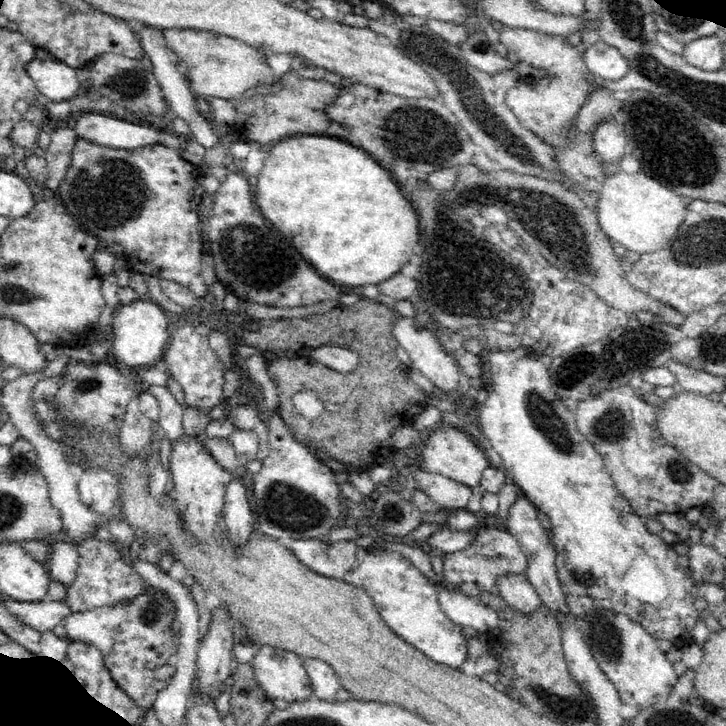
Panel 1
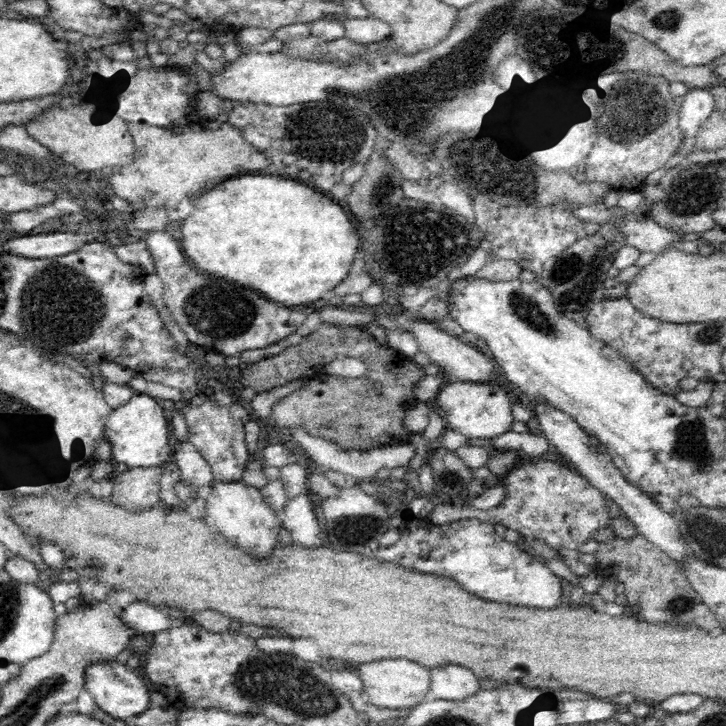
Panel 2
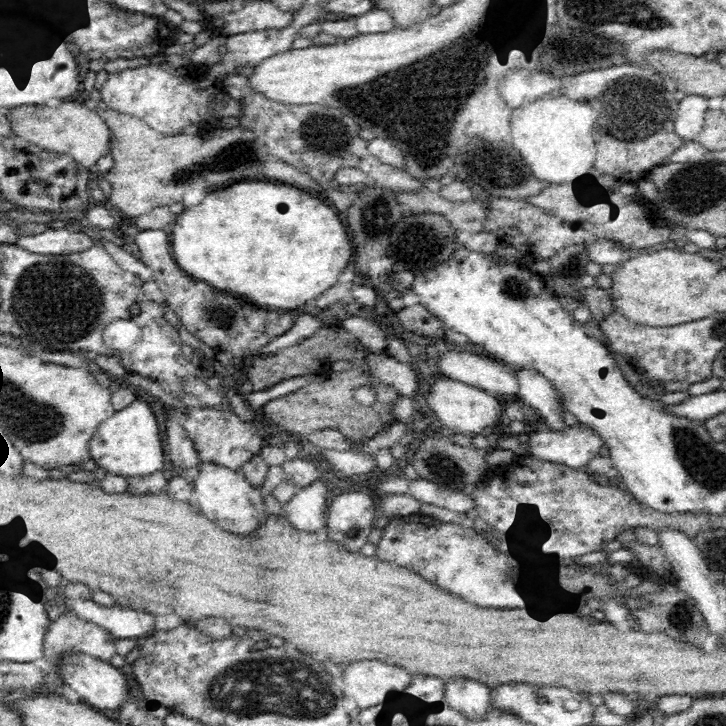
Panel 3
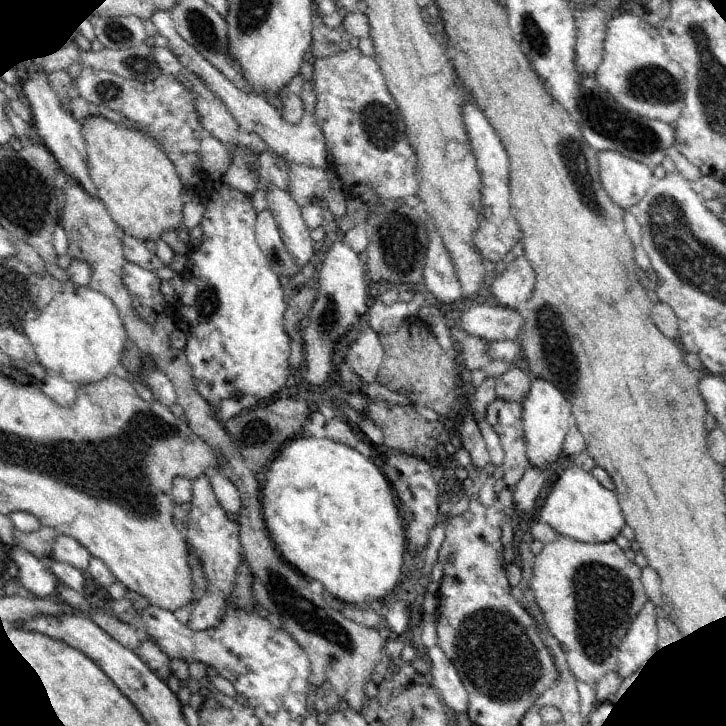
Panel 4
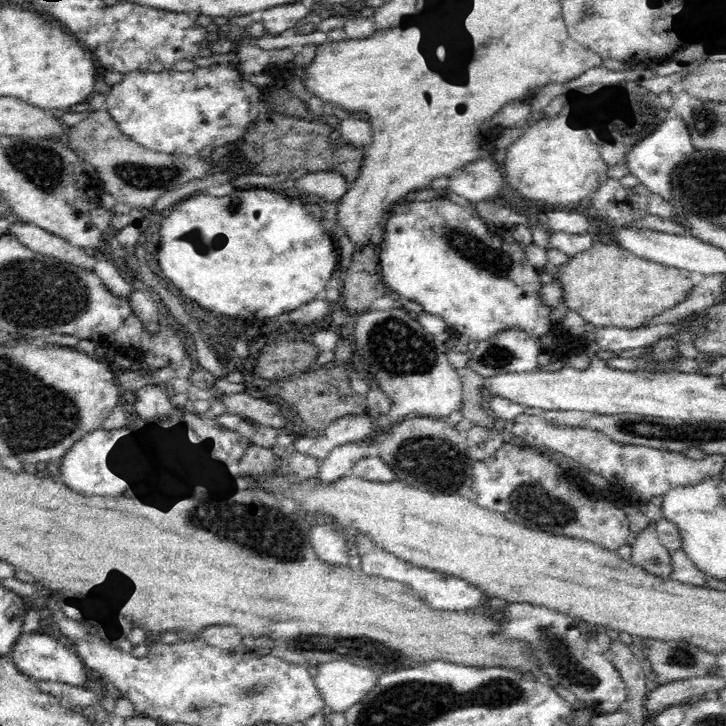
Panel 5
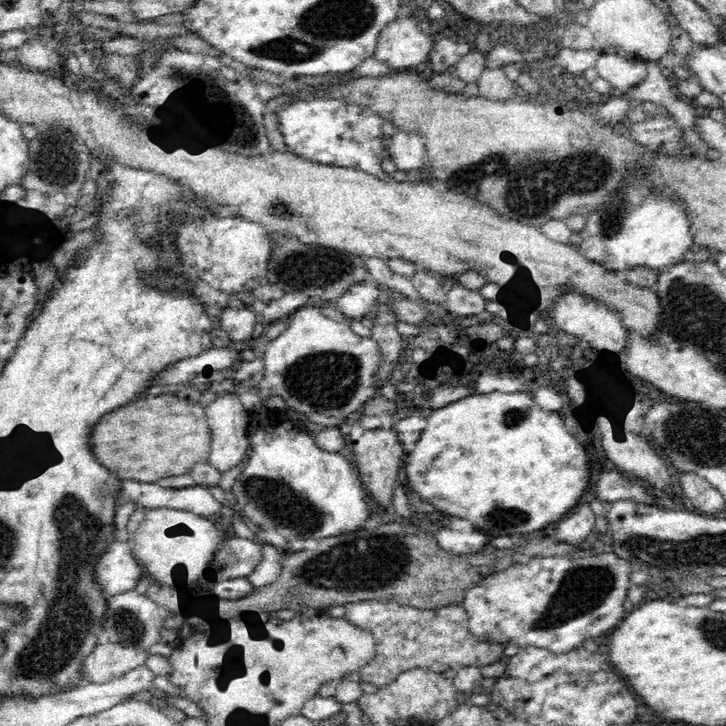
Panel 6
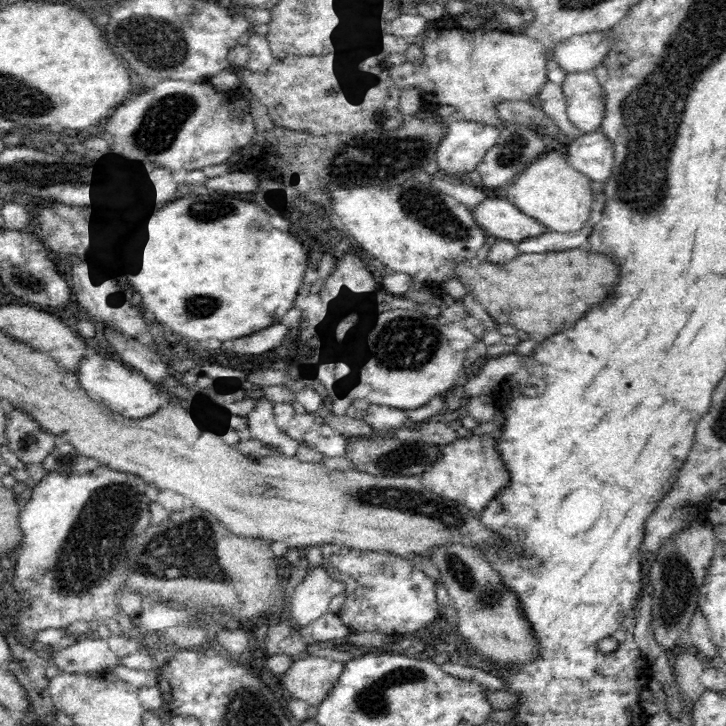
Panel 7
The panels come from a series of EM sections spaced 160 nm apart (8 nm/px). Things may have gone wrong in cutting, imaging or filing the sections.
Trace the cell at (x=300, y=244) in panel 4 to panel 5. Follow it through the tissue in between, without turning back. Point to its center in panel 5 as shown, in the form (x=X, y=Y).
(x=688, y=396)

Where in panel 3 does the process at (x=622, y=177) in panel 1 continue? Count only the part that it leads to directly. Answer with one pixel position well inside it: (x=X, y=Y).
(x=557, y=137)

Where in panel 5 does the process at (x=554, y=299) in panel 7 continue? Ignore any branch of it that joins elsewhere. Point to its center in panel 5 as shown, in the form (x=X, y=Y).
(x=609, y=287)

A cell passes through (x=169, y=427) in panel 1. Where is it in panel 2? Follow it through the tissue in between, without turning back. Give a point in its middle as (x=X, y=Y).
(x=196, y=471)

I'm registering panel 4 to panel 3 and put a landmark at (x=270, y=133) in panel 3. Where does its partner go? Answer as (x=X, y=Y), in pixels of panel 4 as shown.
(x=233, y=574)

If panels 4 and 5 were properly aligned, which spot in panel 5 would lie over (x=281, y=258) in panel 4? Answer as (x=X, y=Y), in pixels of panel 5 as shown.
(x=496, y=359)

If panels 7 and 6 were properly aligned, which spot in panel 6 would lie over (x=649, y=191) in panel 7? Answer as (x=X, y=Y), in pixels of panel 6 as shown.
(x=78, y=536)

